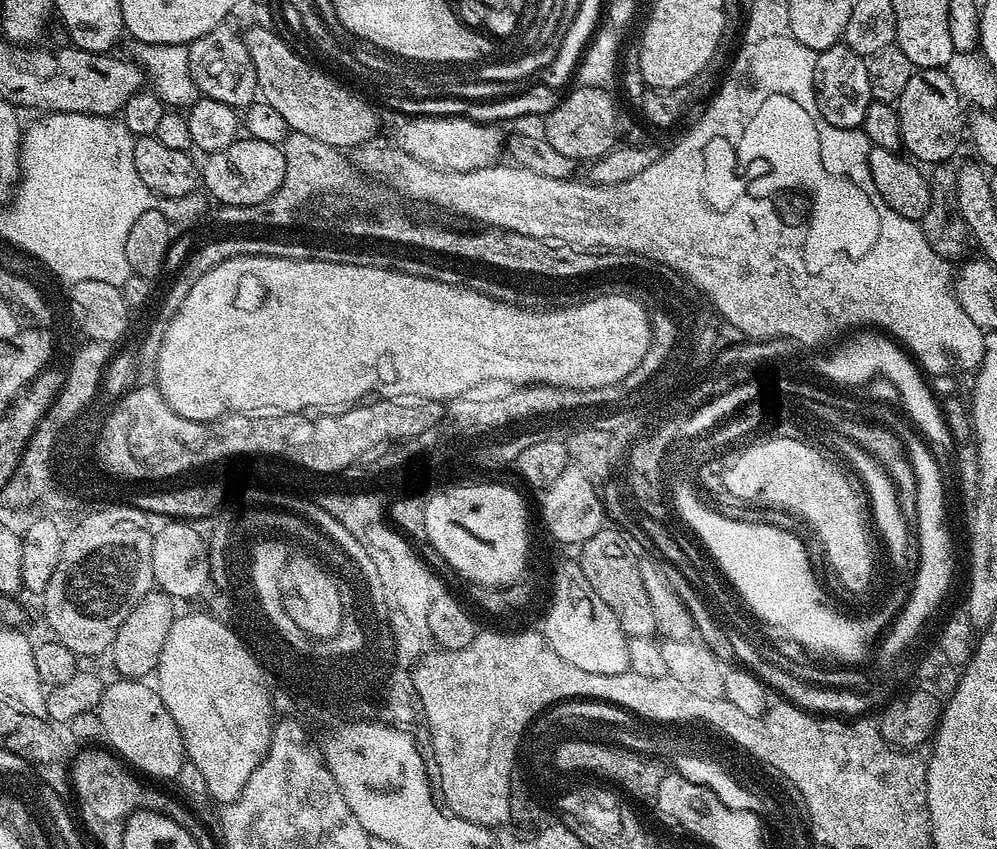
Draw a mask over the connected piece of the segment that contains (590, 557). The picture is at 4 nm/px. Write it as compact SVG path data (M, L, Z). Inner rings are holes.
M608 526L601 528L598 534L594 534L594 538L590 538L586 543L579 545L578 563L580 569L582 574L586 574L586 582L594 590L594 594L598 594L598 598L602 598L602 602L606 602L606 606L610 606L610 610L614 610L614 618L618 618L622 630L629 638L652 636L656 632L654 610L650 606L650 598L646 595L646 586L642 586L640 560L628 549L627 542L618 533L611 532L610 528Z

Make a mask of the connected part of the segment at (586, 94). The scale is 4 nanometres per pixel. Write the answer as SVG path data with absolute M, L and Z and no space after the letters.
M573 87L573 92L553 110L544 116L545 122L545 140L548 140L550 146L566 158L575 162L591 162L600 159L607 154L610 149L615 148L618 143L618 113L616 114L616 104L608 97L609 93L602 88L581 88Z

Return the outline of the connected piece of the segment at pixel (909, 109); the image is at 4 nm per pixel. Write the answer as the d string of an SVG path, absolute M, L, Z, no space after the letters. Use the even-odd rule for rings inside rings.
M922 68L913 71L906 90L902 90L894 107L900 123L900 143L913 161L935 166L953 159L951 156L960 148L960 139L966 136L966 111L945 69Z

